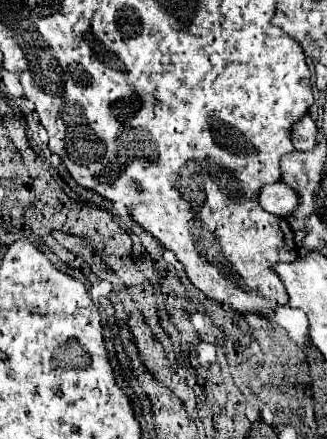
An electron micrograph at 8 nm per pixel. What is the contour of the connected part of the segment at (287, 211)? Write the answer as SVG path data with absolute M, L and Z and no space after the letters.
M278 181L278 183L272 183L272 185L266 185L262 189L262 195L260 195L260 203L264 209L268 209L272 215L278 215L278 217L288 217L296 211L296 207L300 205L300 195L288 187L288 183L284 181Z

